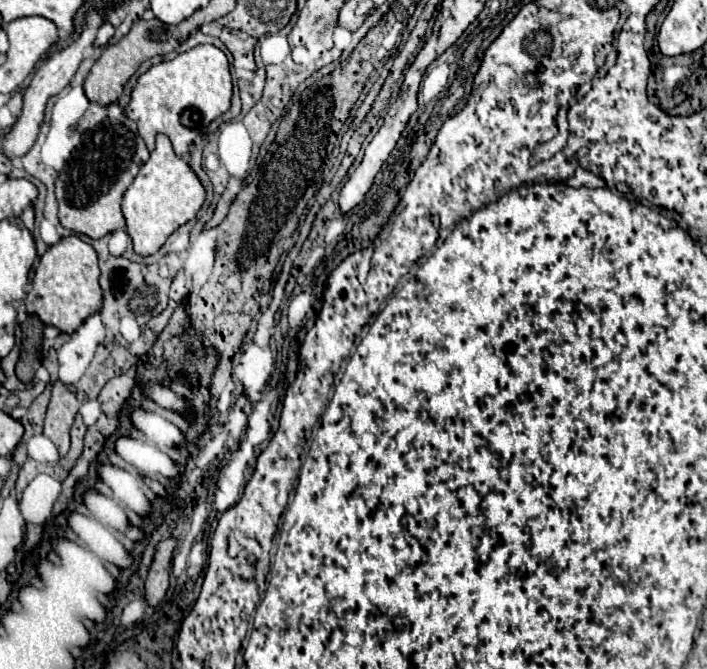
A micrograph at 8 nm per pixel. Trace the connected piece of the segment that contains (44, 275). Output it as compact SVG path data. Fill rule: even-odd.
M78 236L62 238L58 244L50 246L46 254L40 258L40 266L36 268L32 288L26 294L26 312L40 314L44 324L56 326L62 332L76 332L82 322L96 314L102 308L102 288L98 284L98 256L96 250L82 242Z

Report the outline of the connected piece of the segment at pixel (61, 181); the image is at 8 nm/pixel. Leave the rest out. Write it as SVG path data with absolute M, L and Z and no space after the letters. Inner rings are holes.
M128 116L106 118L104 122L86 130L82 134L82 144L74 150L72 158L56 180L60 224L94 240L124 228L124 216L120 208L122 196L148 156L150 152L146 150L144 140L138 136L134 120Z

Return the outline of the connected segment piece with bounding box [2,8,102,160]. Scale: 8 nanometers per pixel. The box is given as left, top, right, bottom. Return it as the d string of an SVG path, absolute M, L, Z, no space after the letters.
M92 8L92 10L88 12L88 16L86 16L86 30L84 30L68 48L52 54L52 56L50 56L48 60L44 60L44 64L36 70L30 86L24 90L24 96L22 96L22 112L20 112L20 116L18 116L18 122L16 122L16 124L12 126L12 130L2 138L2 152L4 152L6 158L12 160L12 158L16 158L16 156L24 156L26 152L30 152L32 144L34 144L36 138L38 138L40 124L42 124L42 120L44 120L44 110L46 110L48 100L50 100L52 96L60 94L60 92L68 86L68 82L72 80L74 72L78 70L78 66L80 66L80 62L82 62L82 52L84 52L84 48L92 46L92 42L94 42L94 38L96 38L96 30L100 28L100 24L102 24L102 18L98 16L96 8Z

